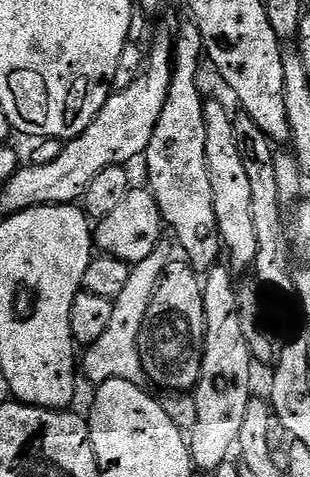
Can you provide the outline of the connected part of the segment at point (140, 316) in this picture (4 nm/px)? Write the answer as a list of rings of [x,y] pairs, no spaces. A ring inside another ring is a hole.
[[[157,247],[150,255],[146,255],[146,259],[132,266],[132,274],[126,288],[122,290],[122,295],[114,298],[114,315],[110,324],[106,326],[106,332],[103,333],[102,339],[98,339],[98,343],[87,346],[85,353],[88,354],[85,357],[83,354],[82,373],[83,376],[85,373],[92,383],[110,379],[126,379],[137,383],[145,380],[144,364],[140,358],[144,320],[154,291],[164,278],[164,269],[168,266],[169,260],[170,254],[164,247]]]

